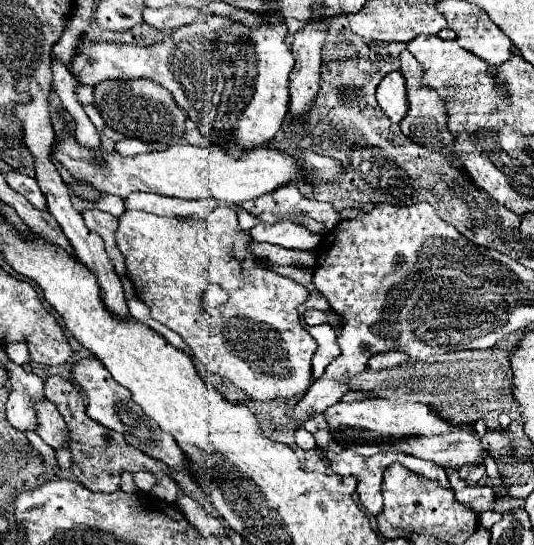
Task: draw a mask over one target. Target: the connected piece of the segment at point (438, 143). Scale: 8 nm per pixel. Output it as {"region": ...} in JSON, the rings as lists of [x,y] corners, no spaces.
{"region":[[[403,50],[399,60],[401,60],[401,74],[403,74],[405,82],[407,82],[407,96],[409,96],[409,112],[401,120],[399,126],[401,126],[403,134],[407,134],[413,142],[417,142],[421,146],[429,146],[431,150],[439,152],[451,142],[451,134],[447,130],[447,112],[443,108],[443,100],[435,94],[435,90],[429,90],[429,88],[421,86],[423,70],[421,70],[419,62],[413,58],[411,52]]]}

